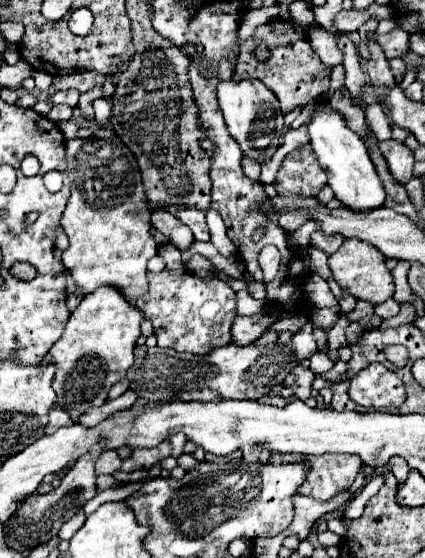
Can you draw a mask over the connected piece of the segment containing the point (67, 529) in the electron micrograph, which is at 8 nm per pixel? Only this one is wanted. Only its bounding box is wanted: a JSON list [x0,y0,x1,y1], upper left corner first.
[59,510,86,540]

